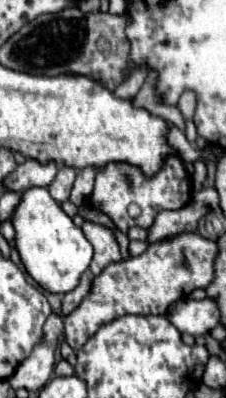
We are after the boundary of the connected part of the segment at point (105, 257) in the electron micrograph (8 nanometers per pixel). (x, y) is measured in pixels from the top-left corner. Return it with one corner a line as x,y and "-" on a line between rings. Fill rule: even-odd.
83,223
83,233
87,237
87,241
93,245
95,249
95,255
93,255
93,261
89,265
89,271
93,275
99,275
109,263
115,263
121,259
121,253
119,253
119,245
115,241
115,235
111,229
107,227
101,227
101,225
95,225
95,223

